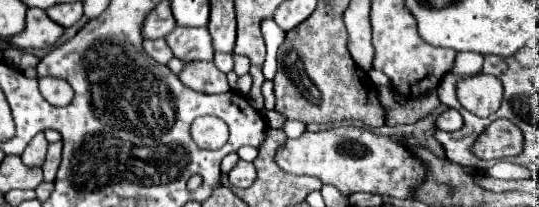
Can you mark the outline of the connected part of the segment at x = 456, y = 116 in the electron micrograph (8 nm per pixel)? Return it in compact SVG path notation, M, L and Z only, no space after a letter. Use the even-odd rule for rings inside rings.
M447 108L443 114L439 114L439 116L437 116L435 126L437 126L439 130L453 132L453 130L457 130L457 128L461 128L461 126L463 126L463 118L461 118L461 114L459 114L457 110Z

